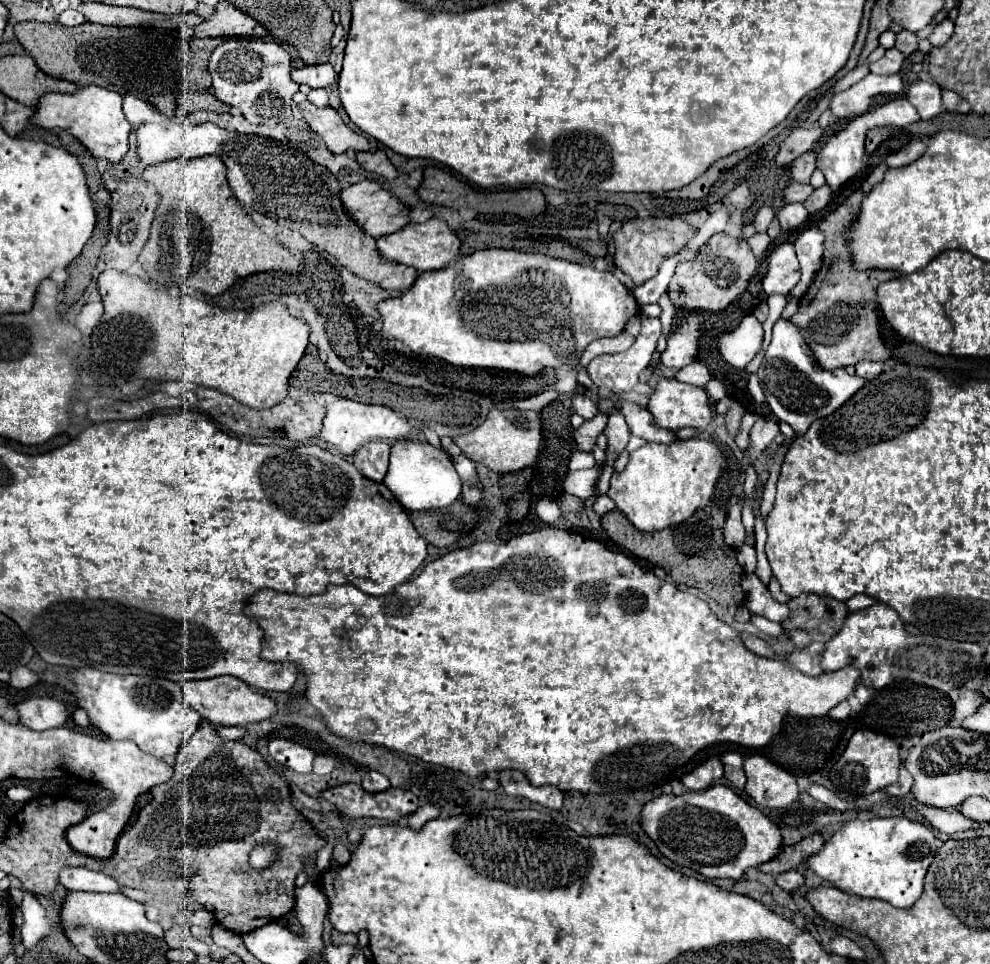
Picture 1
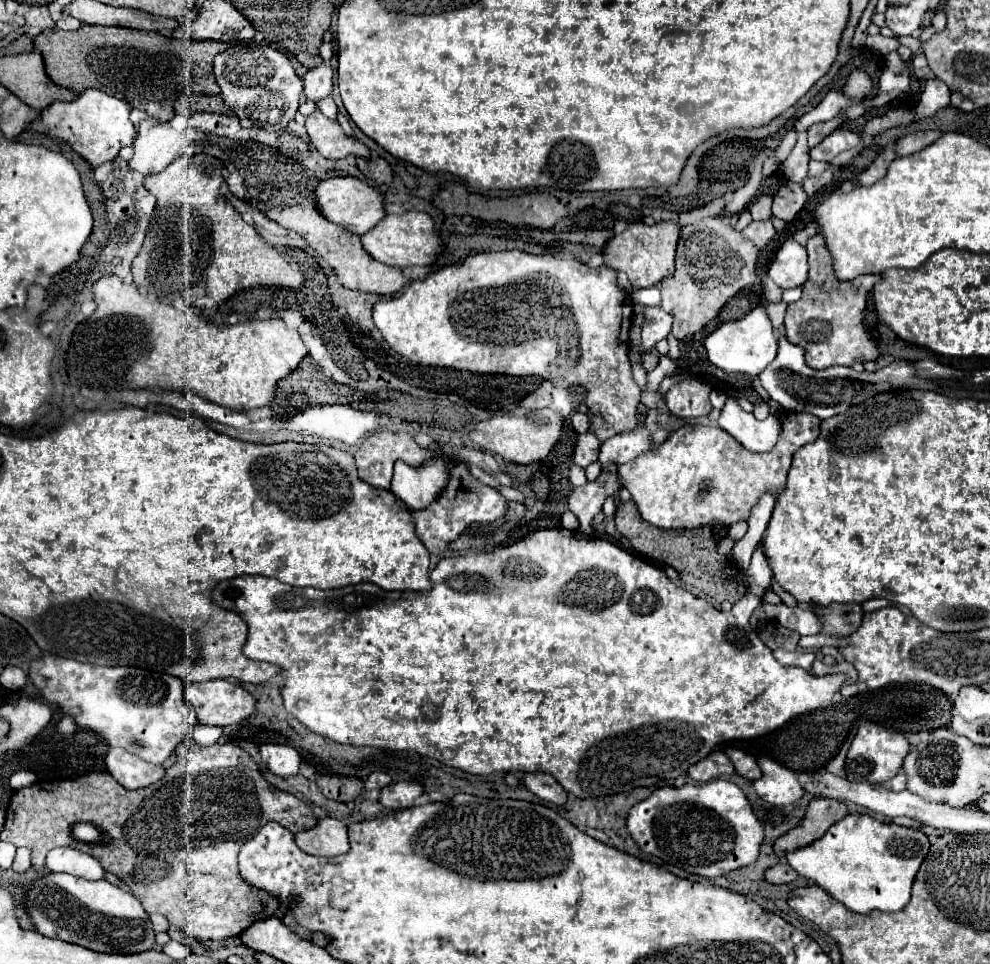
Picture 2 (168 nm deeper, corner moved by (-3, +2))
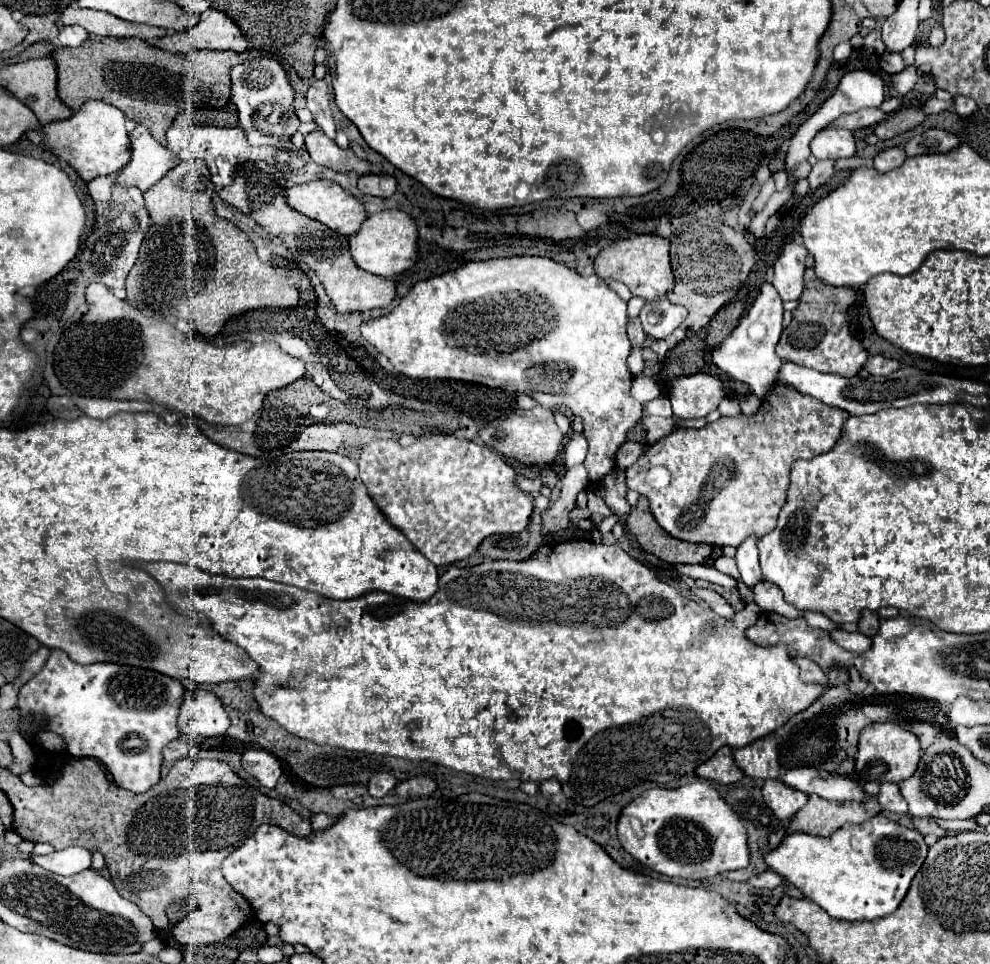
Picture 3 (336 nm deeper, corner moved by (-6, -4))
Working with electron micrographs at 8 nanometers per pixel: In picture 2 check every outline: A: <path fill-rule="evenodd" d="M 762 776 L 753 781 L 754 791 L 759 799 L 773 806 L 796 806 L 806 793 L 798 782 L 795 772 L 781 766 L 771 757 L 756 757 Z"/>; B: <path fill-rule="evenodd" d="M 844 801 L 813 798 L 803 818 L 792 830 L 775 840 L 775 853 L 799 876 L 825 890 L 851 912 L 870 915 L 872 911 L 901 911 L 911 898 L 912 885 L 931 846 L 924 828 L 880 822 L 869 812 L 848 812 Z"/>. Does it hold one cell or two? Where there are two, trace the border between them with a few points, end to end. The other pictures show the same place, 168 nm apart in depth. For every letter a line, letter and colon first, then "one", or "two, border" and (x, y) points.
A: one
B: two, border (848, 813), (836, 821), (820, 837), (806, 845), (789, 850), (783, 858)

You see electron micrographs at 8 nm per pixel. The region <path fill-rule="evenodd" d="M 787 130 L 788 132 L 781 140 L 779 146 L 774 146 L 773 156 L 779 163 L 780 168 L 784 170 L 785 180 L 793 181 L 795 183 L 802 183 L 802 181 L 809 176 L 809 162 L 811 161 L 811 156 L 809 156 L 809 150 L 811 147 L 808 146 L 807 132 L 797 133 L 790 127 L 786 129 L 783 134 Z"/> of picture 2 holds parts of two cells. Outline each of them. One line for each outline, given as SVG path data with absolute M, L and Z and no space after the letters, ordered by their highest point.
M790 127L786 129L783 134L788 130L783 139L781 140L778 147L774 146L773 156L775 160L780 164L782 164L785 159L790 155L794 146L796 146L796 142L798 141L798 133L794 132L794 130Z
M807 132L798 133L798 141L794 146L790 155L785 159L780 168L784 170L784 178L787 181L793 181L795 183L802 183L807 176L809 176L809 162L811 156L809 156Z

